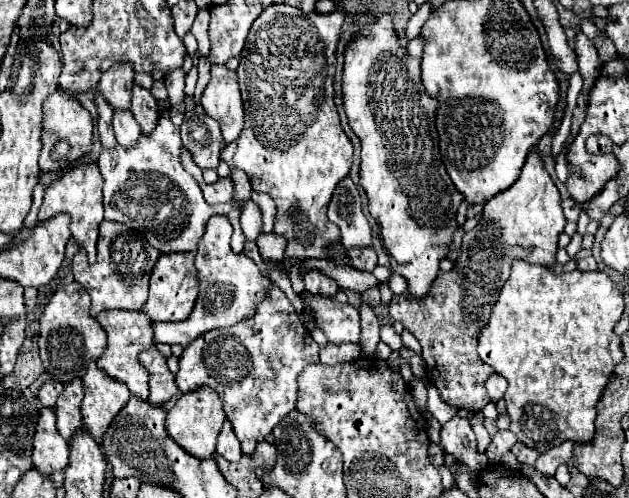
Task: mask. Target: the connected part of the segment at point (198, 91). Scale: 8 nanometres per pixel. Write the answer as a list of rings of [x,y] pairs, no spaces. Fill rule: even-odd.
[[[200,55],[199,63],[197,66],[198,80],[195,86],[195,93],[194,93],[195,105],[200,104],[203,91],[210,80],[210,70],[211,70],[211,64],[209,60],[206,57]]]

